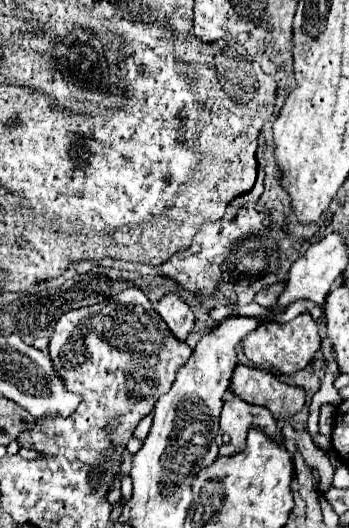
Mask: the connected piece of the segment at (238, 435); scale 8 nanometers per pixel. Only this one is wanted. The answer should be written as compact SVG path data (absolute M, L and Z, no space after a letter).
M233 396L231 400L227 400L221 410L221 432L229 434L231 444L237 450L243 450L245 436L251 426L259 426L269 436L277 438L275 424L277 424L277 420L271 416L269 408L249 404L245 400L239 400L239 396Z

